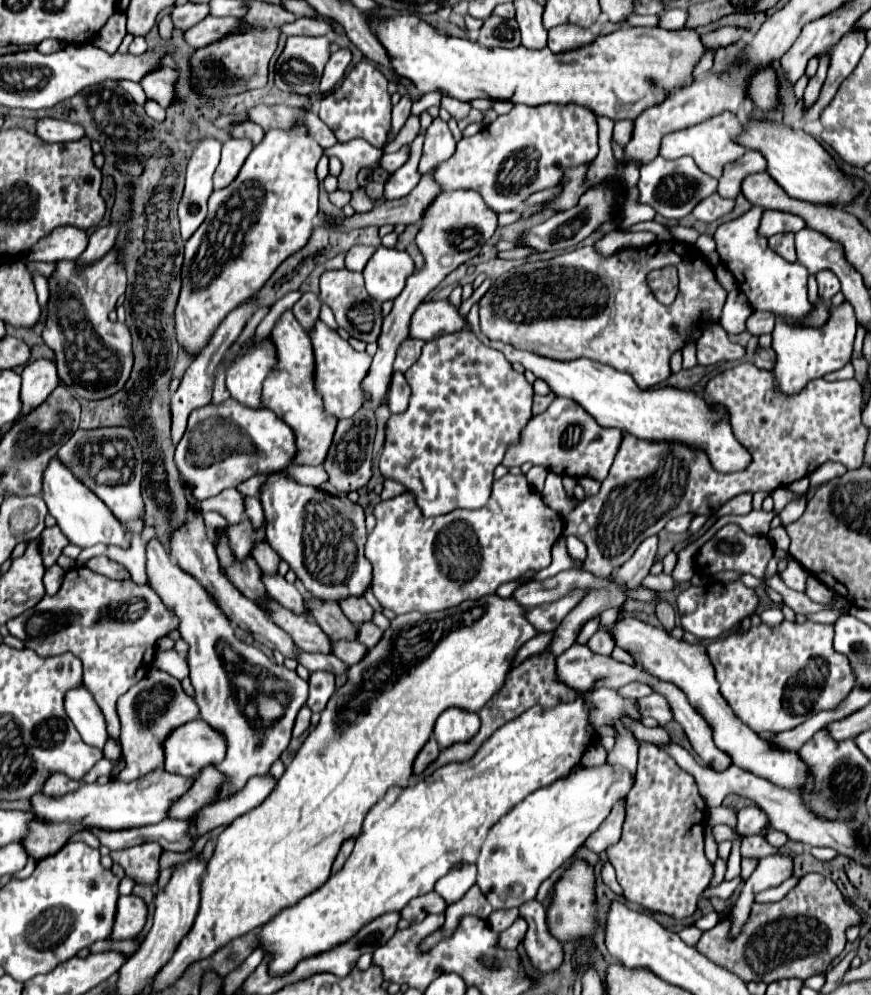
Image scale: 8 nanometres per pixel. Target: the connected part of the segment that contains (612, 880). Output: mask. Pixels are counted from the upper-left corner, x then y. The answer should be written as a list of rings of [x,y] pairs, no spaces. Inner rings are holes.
[[[605,862],[605,866],[603,866],[603,872],[601,872],[601,876],[603,876],[603,882],[617,894],[617,896],[623,896],[623,890],[621,890],[621,884],[617,882],[617,878],[615,878],[615,870],[613,870],[613,866],[609,864],[609,862]]]

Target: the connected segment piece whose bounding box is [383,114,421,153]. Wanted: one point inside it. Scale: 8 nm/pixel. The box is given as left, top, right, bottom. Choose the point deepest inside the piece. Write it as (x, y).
(410, 130)

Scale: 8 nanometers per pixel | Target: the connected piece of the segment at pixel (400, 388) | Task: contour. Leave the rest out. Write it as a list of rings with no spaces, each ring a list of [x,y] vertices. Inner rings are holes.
[[[393,372],[391,378],[391,386],[389,386],[389,400],[387,400],[387,408],[397,414],[403,412],[409,404],[409,384],[403,378],[403,372]]]

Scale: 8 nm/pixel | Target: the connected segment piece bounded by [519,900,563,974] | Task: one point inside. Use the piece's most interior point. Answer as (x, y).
(545, 954)

